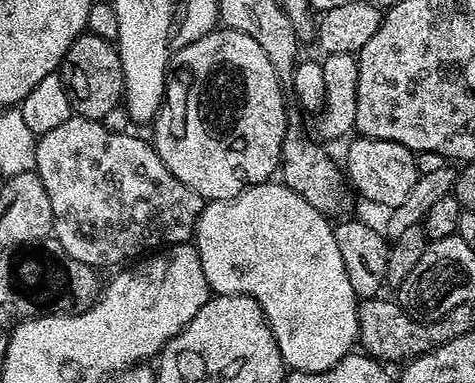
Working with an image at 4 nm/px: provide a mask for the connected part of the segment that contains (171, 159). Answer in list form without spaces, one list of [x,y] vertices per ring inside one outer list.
[[[214,28],[213,32],[195,39],[195,43],[187,43],[187,47],[173,56],[165,75],[161,110],[151,122],[151,144],[167,171],[206,202],[231,199],[252,185],[264,185],[278,172],[287,124],[284,96],[275,67],[271,67],[263,47],[259,47],[255,39],[245,37],[243,31]]]

